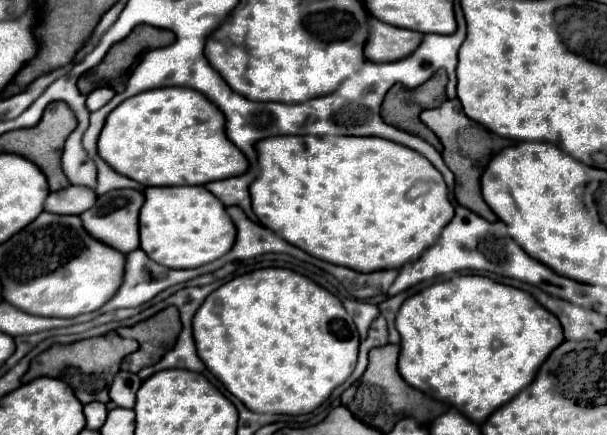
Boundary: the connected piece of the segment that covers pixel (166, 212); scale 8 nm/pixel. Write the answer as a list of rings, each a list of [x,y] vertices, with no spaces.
[[[204,186],[146,188],[144,198],[140,208],[140,248],[150,260],[168,268],[198,268],[232,248],[236,228],[232,228],[220,200]]]

